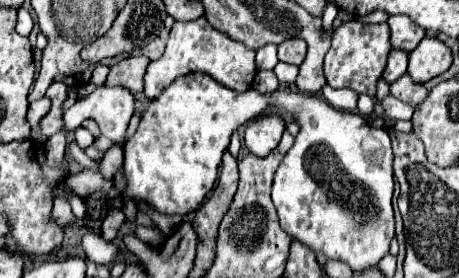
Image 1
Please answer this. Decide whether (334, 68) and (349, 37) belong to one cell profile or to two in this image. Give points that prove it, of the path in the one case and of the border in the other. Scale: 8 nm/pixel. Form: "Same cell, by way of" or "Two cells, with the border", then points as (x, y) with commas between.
Same cell, by way of (340, 53)

